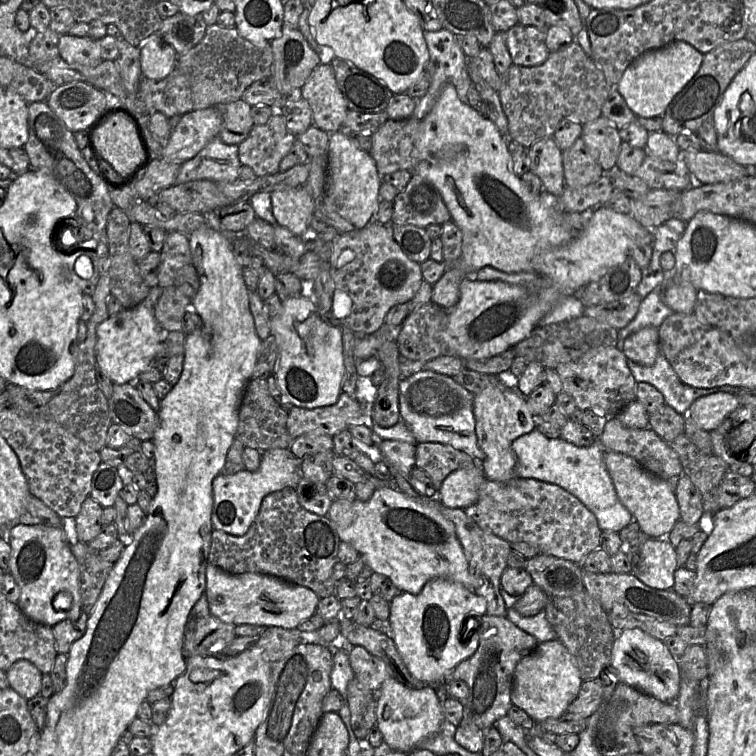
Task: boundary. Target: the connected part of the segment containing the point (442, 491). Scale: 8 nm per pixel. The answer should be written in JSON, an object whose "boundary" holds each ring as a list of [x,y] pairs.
{"boundary":[[[480,464],[450,473],[437,491],[439,502],[449,508],[461,508],[474,504],[479,487],[486,480]]]}

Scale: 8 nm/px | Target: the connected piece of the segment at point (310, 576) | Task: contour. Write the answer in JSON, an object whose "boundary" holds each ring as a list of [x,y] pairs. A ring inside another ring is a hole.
{"boundary":[[[289,486],[265,496],[259,513],[246,534],[233,536],[213,529],[207,562],[229,574],[259,573],[271,575],[307,587],[322,599],[335,594],[339,581],[333,580],[332,573],[335,564],[339,562],[338,551],[341,542],[330,519],[327,516],[317,515],[304,509],[298,501],[295,487]]]}

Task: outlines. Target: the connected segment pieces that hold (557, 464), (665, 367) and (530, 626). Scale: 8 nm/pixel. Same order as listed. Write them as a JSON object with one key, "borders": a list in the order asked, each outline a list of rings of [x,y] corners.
{"borders":[[[[534,429],[515,439],[511,446],[517,457],[518,478],[534,478],[558,485],[568,491],[595,515],[602,532],[619,533],[634,520],[617,496],[604,463],[605,450],[599,439],[588,447],[577,447],[562,438],[547,438]]],[[[659,352],[655,363],[651,366],[639,365],[630,359],[627,360],[627,365],[637,383],[645,382],[653,385],[663,395],[665,404],[669,405],[677,413],[684,416],[687,416],[689,414],[690,406],[696,399],[700,397],[718,392],[729,392],[736,394],[737,391],[739,391],[740,389],[746,389],[729,385],[719,386],[715,388],[696,388],[689,386],[679,379],[671,364],[662,352]]],[[[500,585],[500,593],[507,607],[506,618],[518,628],[532,635],[539,643],[554,640],[557,634],[546,618],[545,610],[540,611],[534,616],[522,616],[513,607],[521,595],[511,595]]]]}

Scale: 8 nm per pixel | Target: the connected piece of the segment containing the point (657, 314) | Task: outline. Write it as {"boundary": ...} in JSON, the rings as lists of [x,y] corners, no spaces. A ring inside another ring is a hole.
{"boundary":[[[655,289],[641,302],[636,317],[624,328],[618,330],[618,348],[621,349],[624,340],[645,327],[659,328],[663,321],[674,312],[663,301],[661,289]]]}

